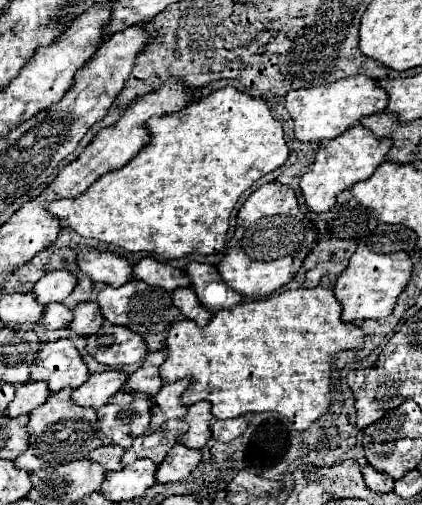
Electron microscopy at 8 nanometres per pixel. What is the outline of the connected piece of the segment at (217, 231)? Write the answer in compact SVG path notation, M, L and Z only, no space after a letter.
M224 87L192 101L178 113L152 117L146 129L150 141L128 165L102 175L80 197L48 205L62 227L70 227L82 237L112 243L124 251L152 251L162 259L178 259L194 251L202 255L218 253L224 247L228 219L240 195L288 159L282 125L270 115L266 103L234 87Z

